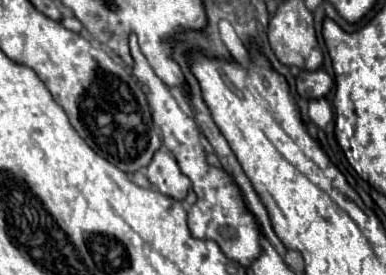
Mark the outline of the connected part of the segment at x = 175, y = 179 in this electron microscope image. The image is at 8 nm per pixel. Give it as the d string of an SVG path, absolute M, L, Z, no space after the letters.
M160 149L154 155L152 163L146 167L146 177L160 193L164 193L176 201L184 201L188 195L190 179L180 171L172 153L168 153L164 149Z

